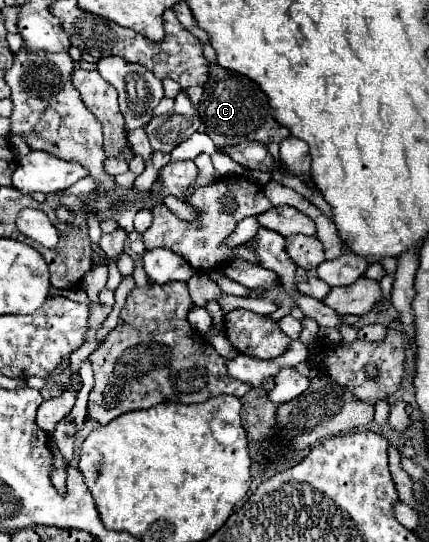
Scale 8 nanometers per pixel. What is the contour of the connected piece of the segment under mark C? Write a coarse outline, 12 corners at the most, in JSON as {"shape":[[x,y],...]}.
{"shape":[[210,63],[198,107],[218,153],[290,131],[248,77]]}

